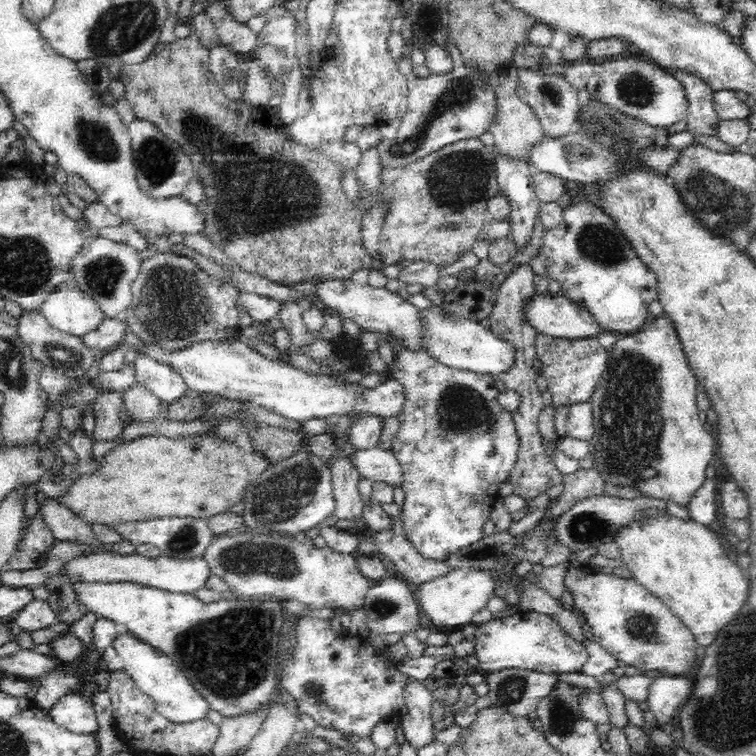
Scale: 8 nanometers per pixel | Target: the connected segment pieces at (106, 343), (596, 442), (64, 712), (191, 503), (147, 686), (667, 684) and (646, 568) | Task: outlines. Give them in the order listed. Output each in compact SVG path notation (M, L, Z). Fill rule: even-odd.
M105 317L102 324L96 330L91 330L88 334L84 334L82 338L89 348L97 352L108 352L113 350L116 344L120 344L120 341L125 338L124 334L127 334L129 331L126 320L121 320L118 317Z
M657 310L657 317L650 322L646 322L642 330L635 334L626 334L619 336L614 349L608 352L607 368L602 374L599 383L596 385L594 394L589 398L589 403L593 406L593 423L594 434L589 440L589 452L594 460L592 468L604 478L605 484L618 486L618 488L634 488L638 490L638 494L644 497L661 500L662 502L670 502L682 508L688 509L688 505L692 502L696 490L700 488L706 480L706 468L714 456L714 438L704 429L703 414L696 407L696 389L699 382L696 380L694 373L689 369L688 361L685 360L684 351L680 347L680 341L676 336L675 328L672 321L665 317L661 310Z
M69 693L58 699L49 710L52 720L69 731L90 734L98 730L96 711L92 701L80 693Z
M218 435L148 436L124 441L106 453L98 470L82 474L70 492L59 500L88 524L100 523L111 527L121 522L164 517L208 519L243 502L246 488L270 465L270 459L260 451L242 448L232 439Z
M122 630L112 644L123 661L123 670L138 686L140 693L146 694L155 702L156 710L169 721L176 724L190 724L208 718L210 703L203 698L170 658L156 649L136 640L130 633Z
M669 675L655 678L651 683L647 702L649 710L654 713L654 726L661 729L672 724L678 712L693 692L694 683L685 677L672 677Z
M660 514L649 520L640 520L622 528L615 542L621 551L621 561L630 570L633 579L649 594L658 597L686 626L704 651L730 622L735 621L751 594L751 583L737 562L728 558L729 548L714 531L671 514Z

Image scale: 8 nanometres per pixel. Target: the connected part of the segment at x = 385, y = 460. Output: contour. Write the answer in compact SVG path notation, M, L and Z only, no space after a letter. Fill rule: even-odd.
M380 446L368 450L358 450L352 454L358 472L362 478L374 482L383 482L389 487L402 486L402 465L390 449Z

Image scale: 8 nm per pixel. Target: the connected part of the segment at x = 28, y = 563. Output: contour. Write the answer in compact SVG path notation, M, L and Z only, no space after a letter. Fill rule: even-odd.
M35 515L28 522L24 521L21 540L8 565L8 569L18 572L44 569L45 565L40 564L40 558L49 560L54 542L52 531L46 528L39 516Z

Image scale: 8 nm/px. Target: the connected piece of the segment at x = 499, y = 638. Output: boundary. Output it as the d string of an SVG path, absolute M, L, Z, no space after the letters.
M518 611L512 616L494 618L485 624L477 625L473 642L477 654L475 662L489 673L506 668L520 668L546 674L580 672L588 658L584 643L568 635L550 616L535 611Z

